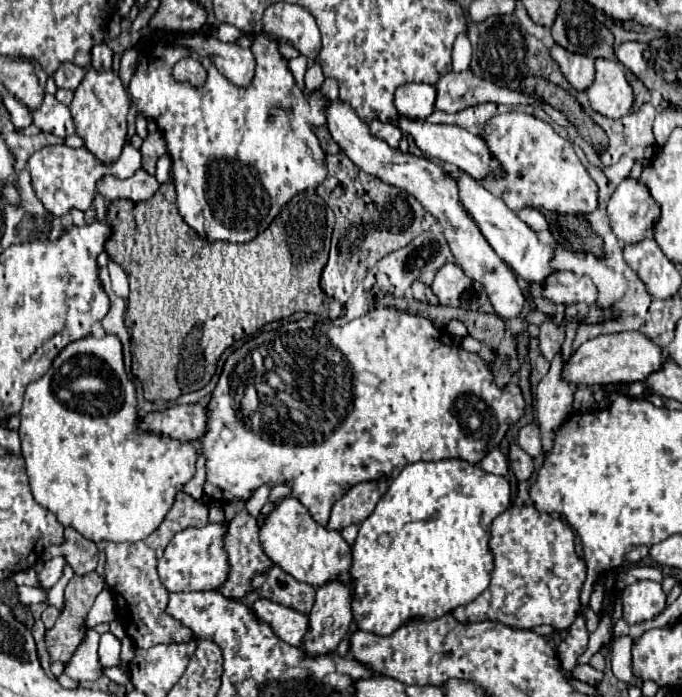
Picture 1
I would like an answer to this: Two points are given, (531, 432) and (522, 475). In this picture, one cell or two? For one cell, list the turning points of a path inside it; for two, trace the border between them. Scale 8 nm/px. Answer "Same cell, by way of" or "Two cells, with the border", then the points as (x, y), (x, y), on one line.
Two cells, with the border (516, 443), (519, 447), (521, 447), (521, 449), (523, 449), (523, 451), (525, 451), (525, 453), (528, 453), (534, 459)

